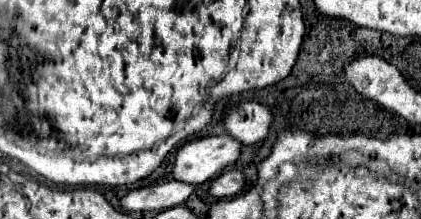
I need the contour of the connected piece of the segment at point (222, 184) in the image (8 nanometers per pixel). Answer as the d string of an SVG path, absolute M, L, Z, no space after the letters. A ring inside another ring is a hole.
M237 169L225 171L211 185L211 195L215 197L235 197L245 189L245 175Z

